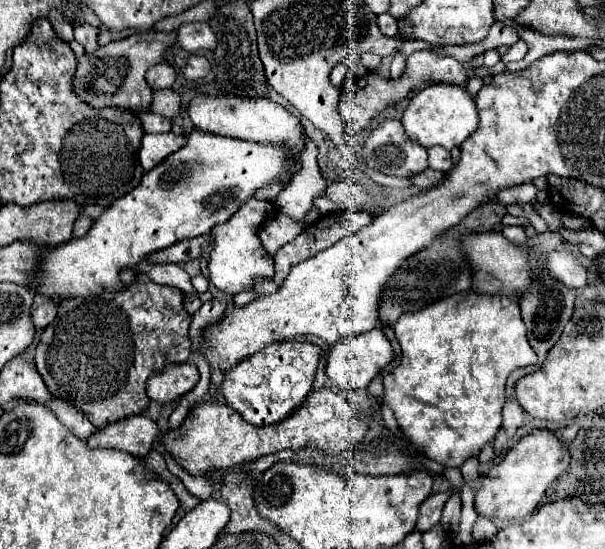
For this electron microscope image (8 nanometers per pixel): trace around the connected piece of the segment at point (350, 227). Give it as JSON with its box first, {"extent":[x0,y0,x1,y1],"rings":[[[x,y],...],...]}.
{"extent":[274,210,372,286],"rings":[[[336,210],[336,212],[330,212],[330,214],[320,216],[314,224],[306,226],[306,230],[304,230],[300,236],[296,236],[292,242],[288,242],[286,246],[282,246],[282,248],[274,254],[274,268],[276,268],[274,282],[276,282],[276,286],[282,286],[282,282],[286,280],[286,276],[288,276],[288,272],[290,272],[290,268],[292,268],[294,264],[298,264],[298,262],[302,262],[302,260],[306,260],[306,258],[310,258],[310,256],[314,256],[314,254],[326,250],[328,246],[332,246],[332,244],[336,244],[338,240],[342,240],[342,238],[346,238],[346,236],[358,232],[362,226],[366,226],[366,224],[370,224],[370,222],[372,222],[372,214],[368,214],[368,212]]]}

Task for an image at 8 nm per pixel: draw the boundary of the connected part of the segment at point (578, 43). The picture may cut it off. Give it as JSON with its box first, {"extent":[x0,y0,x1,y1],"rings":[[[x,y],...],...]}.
{"extent":[507,28,586,72],"rings":[[[520,28],[518,32],[520,32],[520,38],[528,44],[528,54],[518,62],[507,63],[507,71],[509,72],[521,71],[550,52],[586,49],[586,39],[583,38],[564,36],[564,34],[546,36],[536,30],[532,34],[532,30],[528,30],[528,28]]]}

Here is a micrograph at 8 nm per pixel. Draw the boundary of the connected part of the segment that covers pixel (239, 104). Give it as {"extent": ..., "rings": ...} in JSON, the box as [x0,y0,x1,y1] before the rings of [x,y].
{"extent":[188,94,304,154],"rings":[[[198,94],[192,98],[188,114],[194,122],[194,126],[208,134],[222,134],[228,138],[238,140],[250,140],[250,142],[270,142],[276,146],[290,146],[294,154],[300,154],[304,146],[304,128],[300,124],[300,118],[290,114],[280,104],[268,100],[268,98],[234,98],[234,96],[204,96]]]}

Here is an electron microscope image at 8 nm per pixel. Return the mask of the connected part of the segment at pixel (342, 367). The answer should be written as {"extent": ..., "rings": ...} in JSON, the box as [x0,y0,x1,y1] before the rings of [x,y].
{"extent":[326,328,394,390],"rings":[[[372,328],[364,334],[350,336],[350,338],[340,338],[328,352],[326,358],[326,374],[332,380],[334,386],[344,388],[344,390],[364,390],[368,384],[394,360],[394,350],[390,340],[384,336],[382,328]]]}

